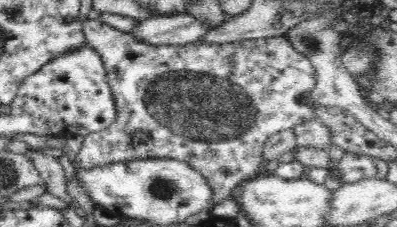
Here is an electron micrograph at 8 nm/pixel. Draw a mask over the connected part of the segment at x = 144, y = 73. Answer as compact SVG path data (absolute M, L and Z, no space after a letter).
M86 19L83 23L83 32L88 48L94 50L104 62L107 71L108 85L112 88L112 95L116 102L117 118L116 122L112 122L108 128L94 132L92 135L86 135L82 138L81 148L77 154L77 160L81 163L84 170L96 168L96 166L110 165L133 159L158 159L168 158L180 160L189 165L193 170L203 174L208 185L212 189L213 202L220 204L224 202L230 192L235 190L242 182L252 179L256 171L262 166L263 148L266 141L277 132L292 129L293 126L301 125L303 122L311 121L316 117L314 105L310 104L310 94L316 85L316 69L310 63L310 60L300 54L292 47L292 44L285 36L276 36L271 38L260 38L254 40L246 40L232 42L229 44L208 44L202 41L192 42L186 45L163 45L152 46L148 43L138 41L136 37L126 32L122 32L109 26L100 19Z

